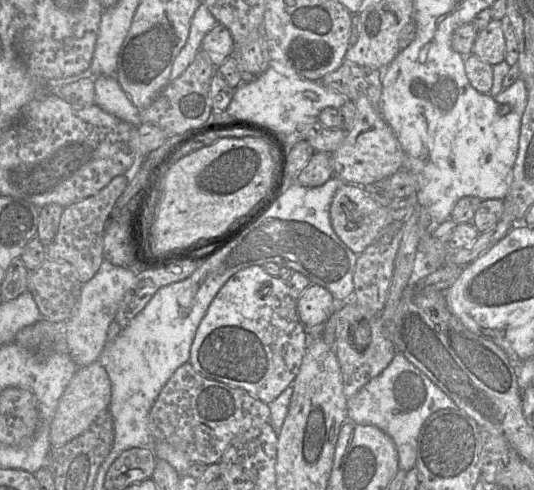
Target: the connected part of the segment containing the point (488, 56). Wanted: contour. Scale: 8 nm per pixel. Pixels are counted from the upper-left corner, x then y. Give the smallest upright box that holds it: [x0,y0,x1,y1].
[472,19,506,66]

